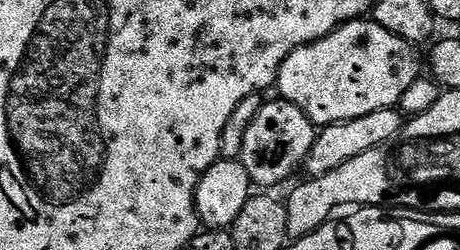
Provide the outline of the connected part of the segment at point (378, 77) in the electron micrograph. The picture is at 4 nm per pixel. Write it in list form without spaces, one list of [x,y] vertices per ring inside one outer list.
[[[368,18],[352,19],[335,28],[327,37],[295,49],[295,53],[283,61],[275,87],[281,90],[280,98],[284,102],[303,109],[305,116],[318,128],[330,127],[332,123],[367,117],[367,113],[376,113],[378,109],[397,107],[403,93],[407,93],[422,74],[423,59],[417,56],[417,51],[414,44],[403,41],[403,37],[395,37],[395,33],[387,33],[387,29]]]

